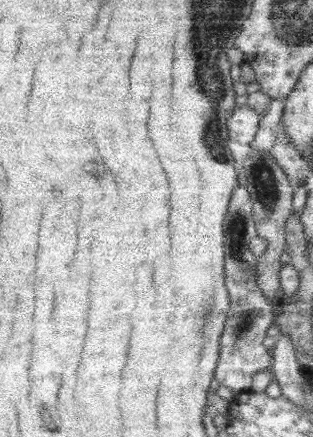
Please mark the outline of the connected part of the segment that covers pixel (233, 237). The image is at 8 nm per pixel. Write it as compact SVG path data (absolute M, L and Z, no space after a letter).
M239 188L232 198L231 210L227 217L227 287L232 297L232 308L229 314L227 329L223 334L222 353L217 380L235 394L251 390L255 376L271 368L273 351L267 348L264 340L268 330L277 323L281 303L274 302L262 290L259 281L260 257L250 252L250 245L259 235L259 227L254 212L254 202L248 188Z

